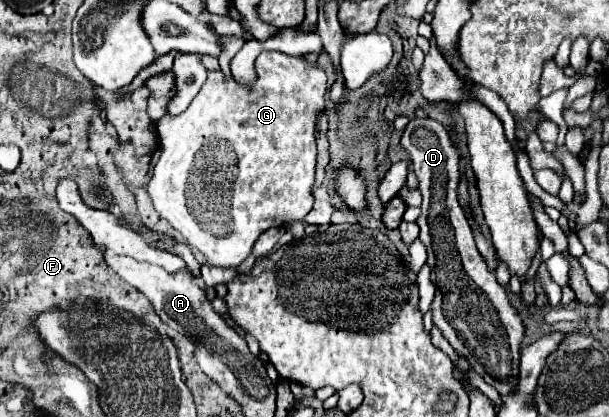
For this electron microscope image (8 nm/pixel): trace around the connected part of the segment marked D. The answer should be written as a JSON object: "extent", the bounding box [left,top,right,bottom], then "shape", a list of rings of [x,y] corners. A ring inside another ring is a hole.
{"extent":[401,117,525,395],"shape":[[[411,117],[403,137],[401,145],[407,149],[415,175],[419,179],[419,191],[423,193],[423,203],[421,203],[421,215],[417,219],[417,225],[421,227],[419,239],[425,243],[427,253],[429,253],[429,267],[431,267],[431,281],[435,283],[435,301],[431,305],[433,309],[433,321],[441,329],[441,333],[447,337],[451,347],[463,355],[473,371],[485,379],[491,387],[499,391],[499,395],[509,395],[515,391],[517,381],[519,381],[519,351],[521,351],[521,341],[525,335],[523,321],[517,313],[517,309],[509,303],[509,297],[505,289],[497,283],[495,273],[489,271],[487,263],[481,259],[481,253],[475,245],[475,233],[473,227],[469,225],[469,219],[465,215],[465,209],[459,205],[459,161],[461,155],[457,147],[453,145],[447,129],[433,119],[423,119],[423,117]]]}

